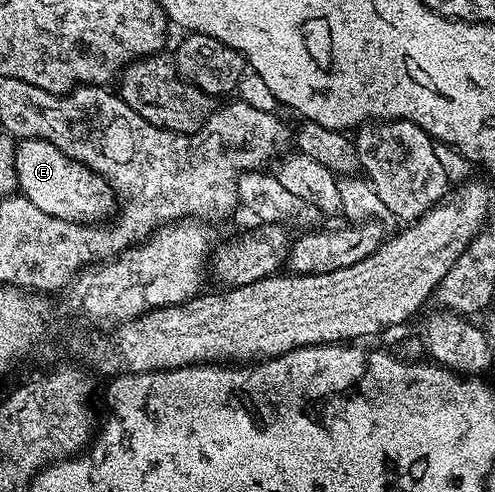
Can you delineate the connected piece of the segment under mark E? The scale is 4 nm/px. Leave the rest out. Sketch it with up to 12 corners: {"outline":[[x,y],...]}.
{"outline":[[45,139],[16,144],[18,191],[34,209],[103,224],[112,184]]}

